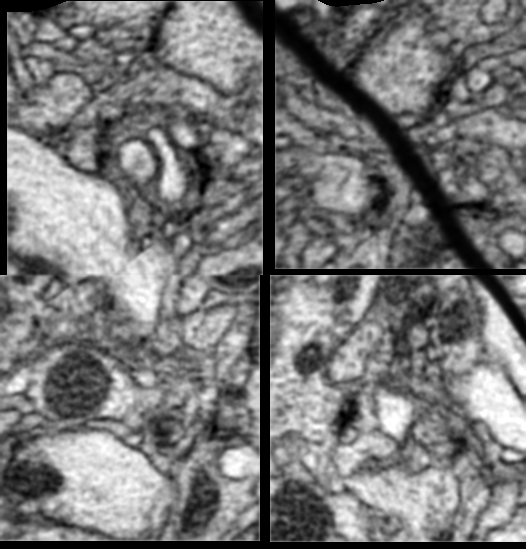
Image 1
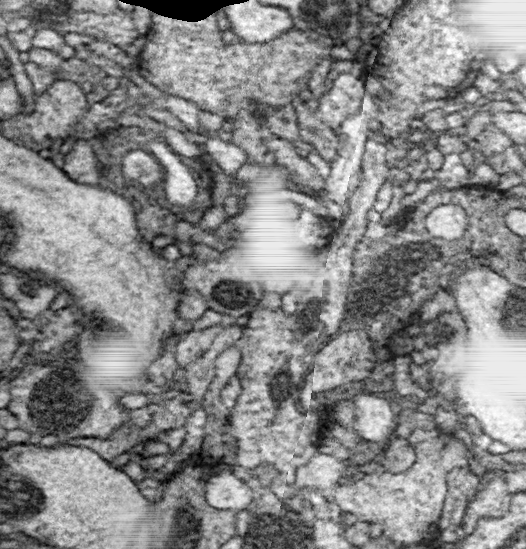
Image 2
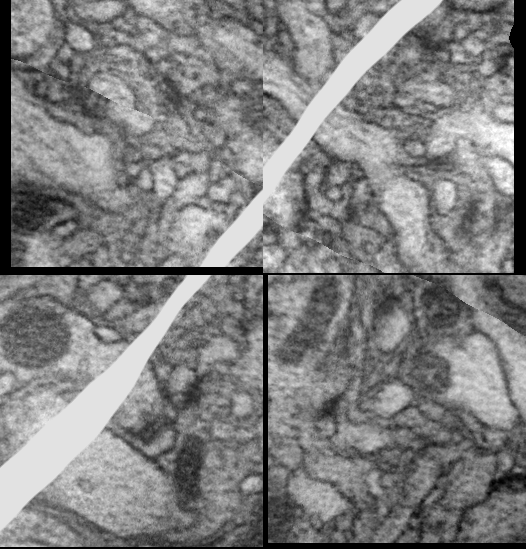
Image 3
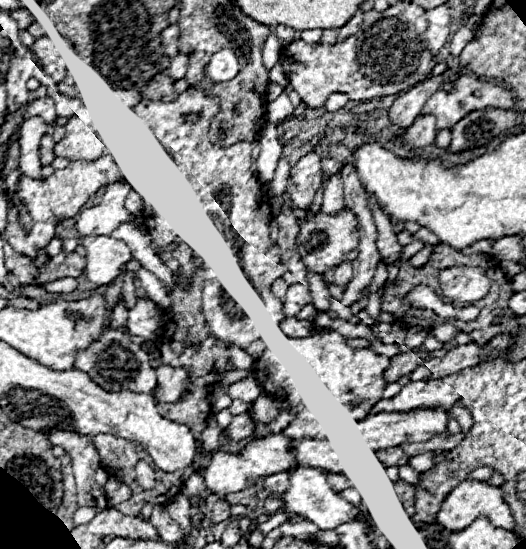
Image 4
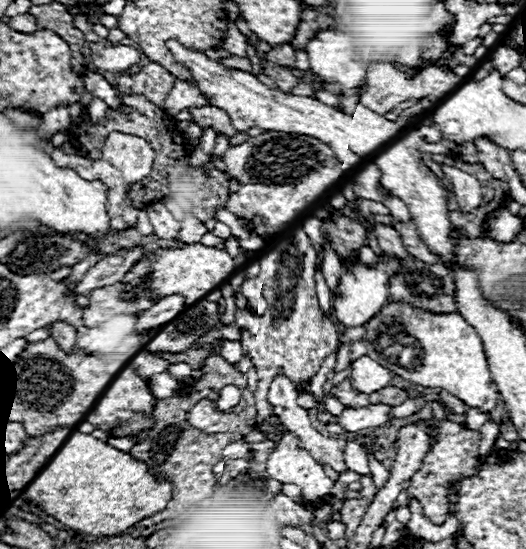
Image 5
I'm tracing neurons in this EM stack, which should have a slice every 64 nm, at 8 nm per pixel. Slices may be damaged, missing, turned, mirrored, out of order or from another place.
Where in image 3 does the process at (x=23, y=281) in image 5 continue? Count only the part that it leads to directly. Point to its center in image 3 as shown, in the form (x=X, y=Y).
(x=23, y=259)

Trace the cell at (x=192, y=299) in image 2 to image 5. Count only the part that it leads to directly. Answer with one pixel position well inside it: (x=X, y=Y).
(x=163, y=313)

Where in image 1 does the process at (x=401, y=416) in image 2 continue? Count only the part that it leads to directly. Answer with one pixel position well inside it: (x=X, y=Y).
(x=426, y=432)

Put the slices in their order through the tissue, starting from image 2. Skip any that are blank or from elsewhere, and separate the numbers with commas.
2, 1, 4, 3, 5

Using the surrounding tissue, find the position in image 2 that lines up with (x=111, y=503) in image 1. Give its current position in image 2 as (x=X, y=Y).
(x=94, y=525)

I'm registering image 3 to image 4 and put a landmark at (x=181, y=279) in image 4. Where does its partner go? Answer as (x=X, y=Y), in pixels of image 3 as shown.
(x=348, y=344)

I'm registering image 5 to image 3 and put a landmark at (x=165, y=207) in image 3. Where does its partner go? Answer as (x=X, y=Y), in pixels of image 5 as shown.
(x=166, y=248)

